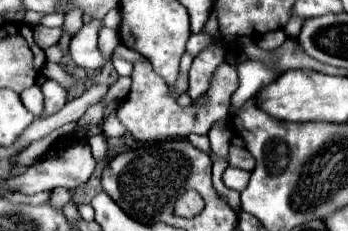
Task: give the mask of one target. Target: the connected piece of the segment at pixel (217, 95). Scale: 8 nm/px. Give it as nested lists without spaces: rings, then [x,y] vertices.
[[[137,62],[133,70],[133,86],[125,100],[125,104],[119,110],[121,124],[129,128],[129,132],[141,140],[141,142],[153,142],[153,140],[177,140],[187,138],[189,134],[207,135],[214,123],[225,119],[228,114],[231,96],[237,90],[237,72],[233,64],[223,62],[215,72],[209,90],[205,93],[206,99],[203,104],[197,100],[189,106],[179,106],[165,84],[165,80],[153,72],[153,68],[147,62]]]

